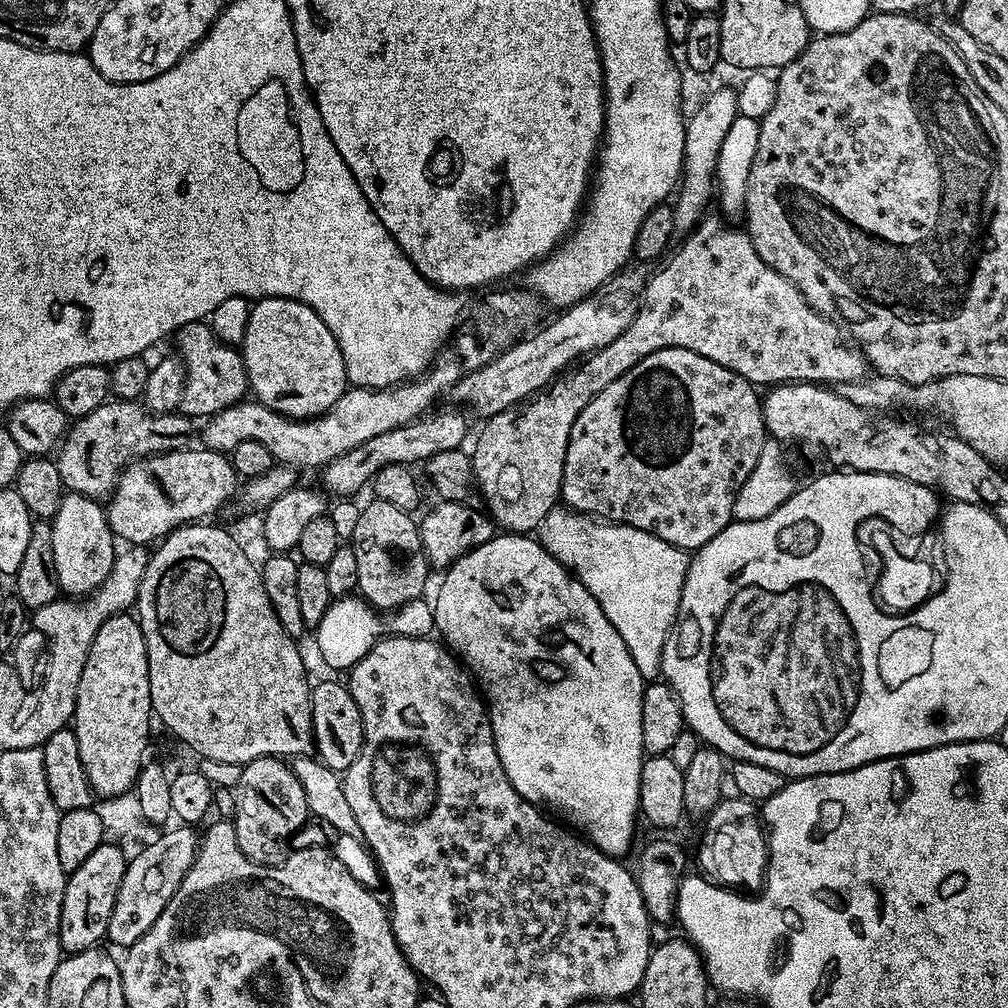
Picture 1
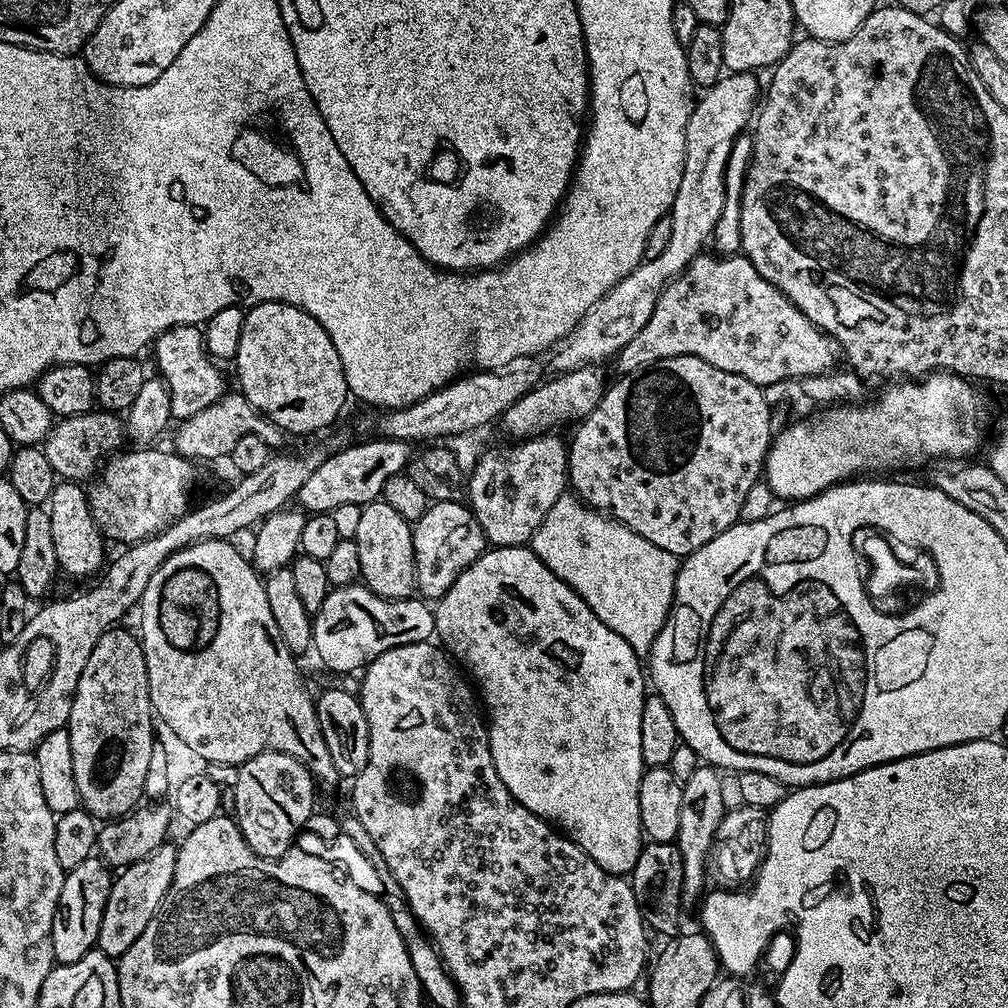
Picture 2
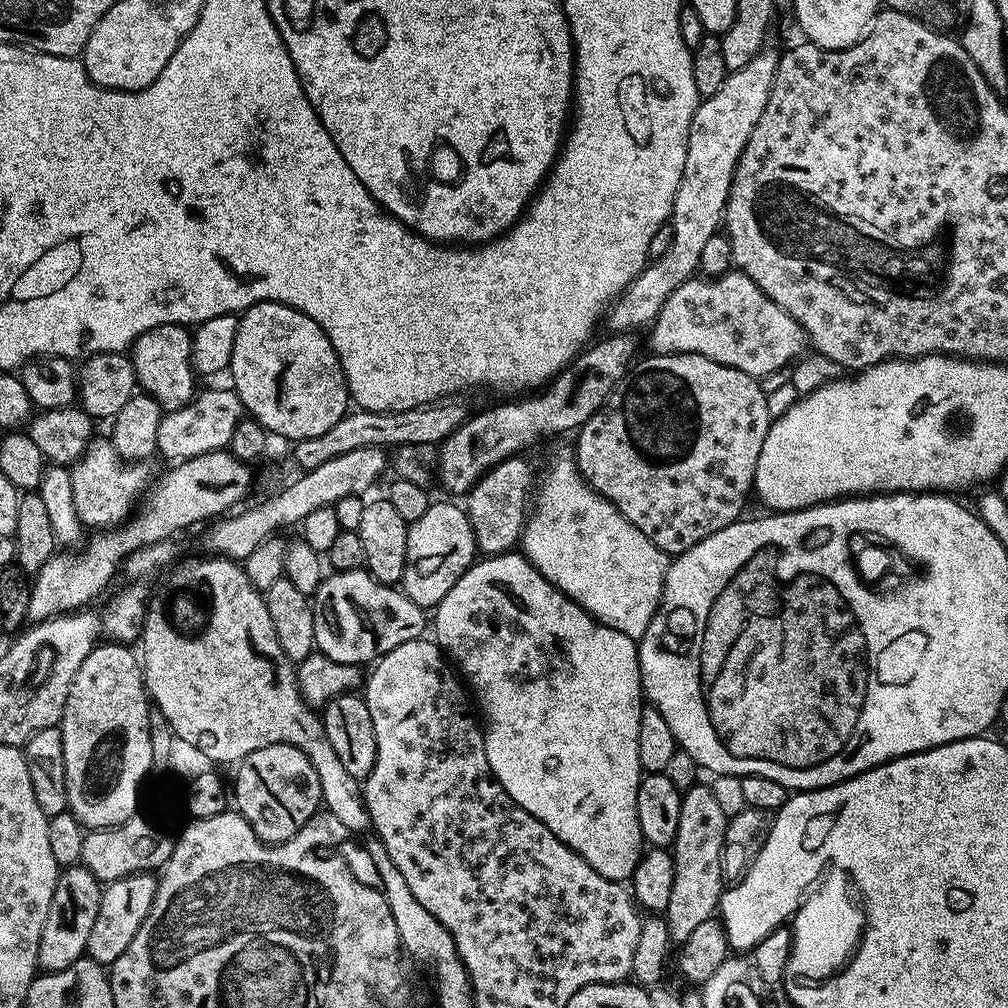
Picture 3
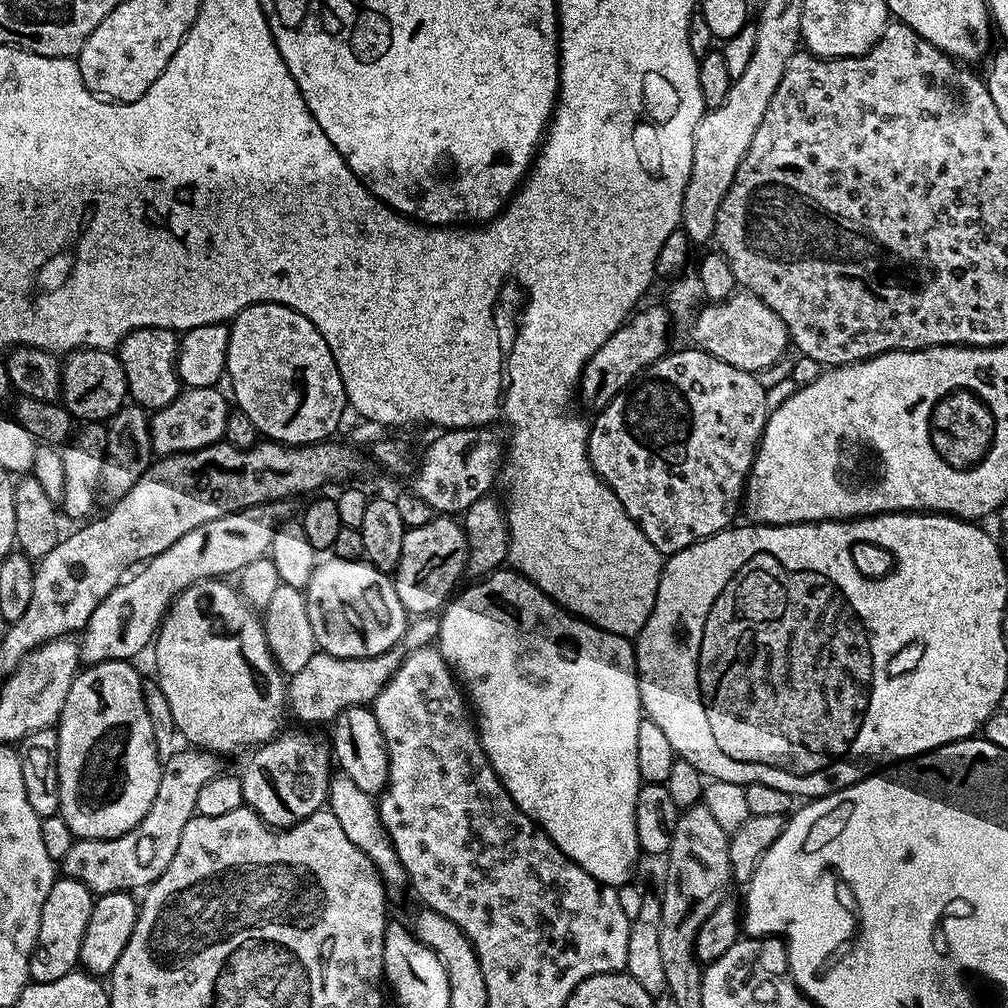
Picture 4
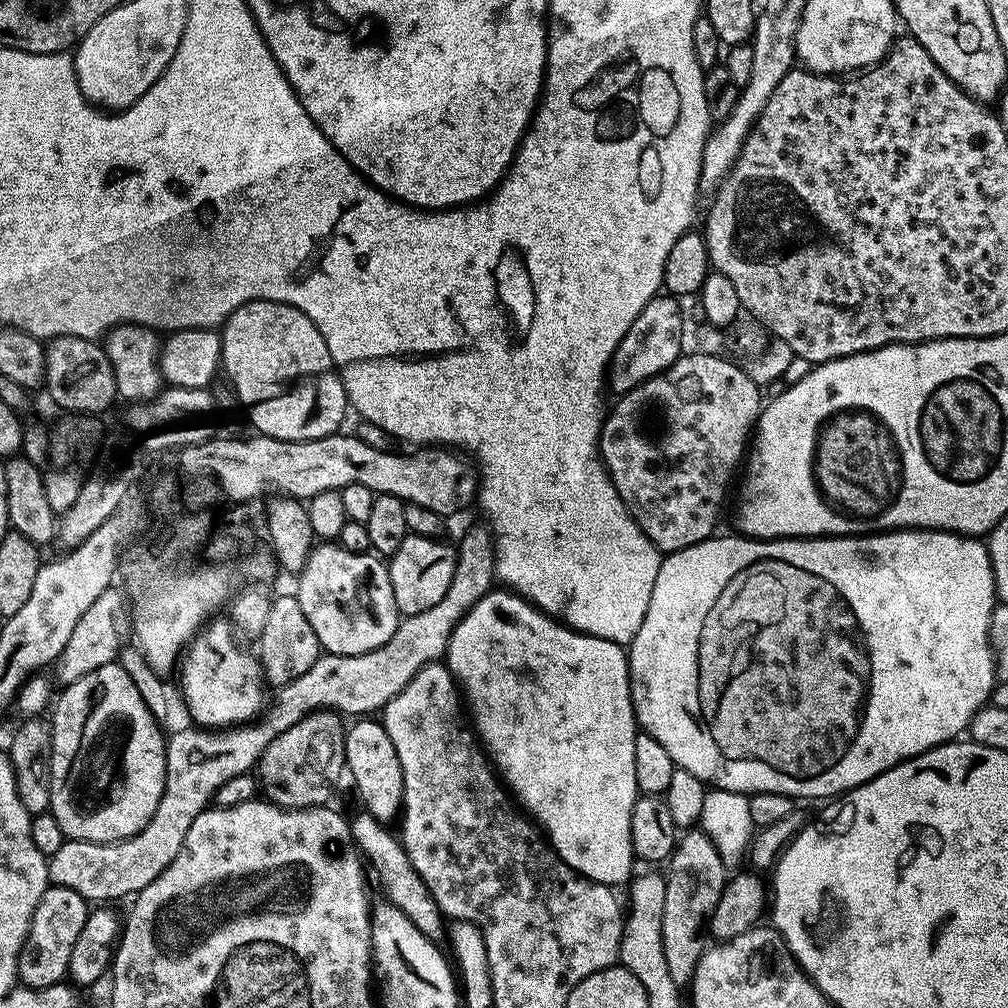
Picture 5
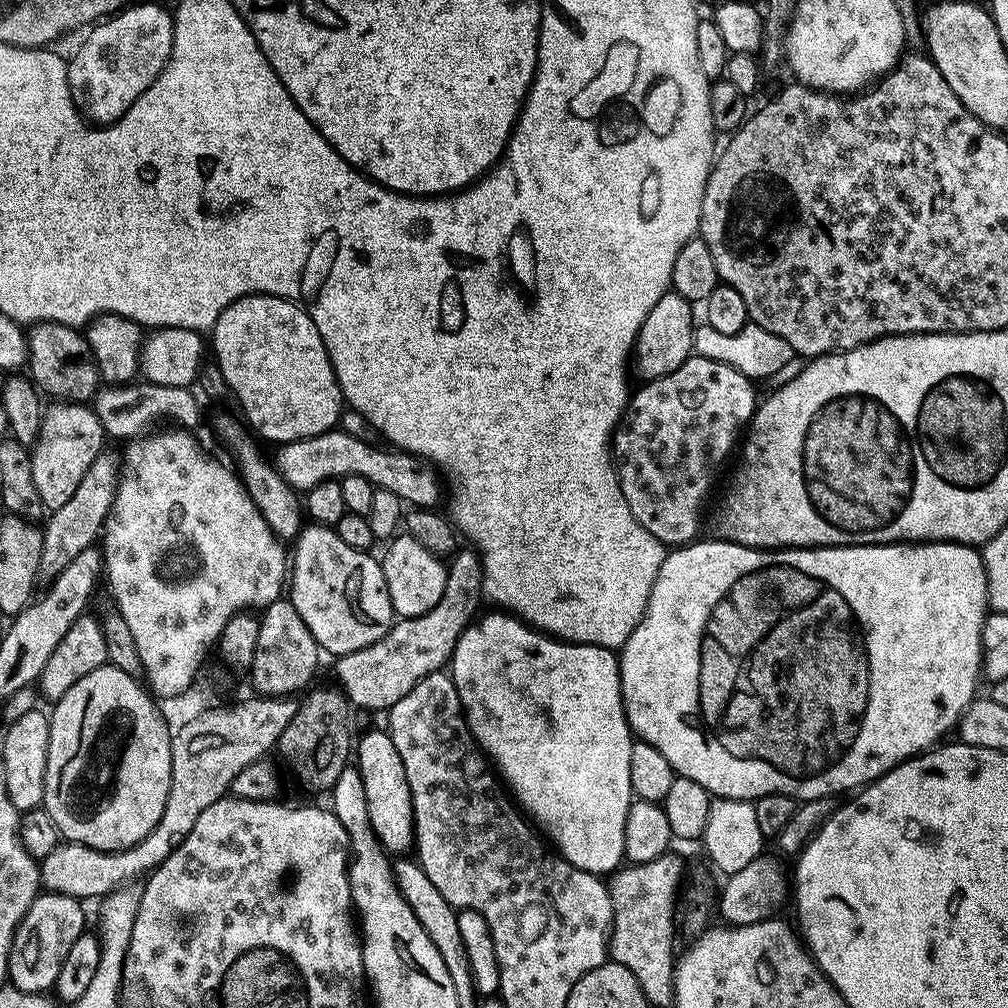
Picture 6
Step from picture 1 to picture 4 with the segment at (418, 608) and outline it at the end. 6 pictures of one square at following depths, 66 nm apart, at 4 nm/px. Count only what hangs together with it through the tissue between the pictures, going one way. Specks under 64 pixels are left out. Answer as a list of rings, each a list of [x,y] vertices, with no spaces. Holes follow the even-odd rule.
[[[367,559],[337,560],[317,563],[314,574],[306,589],[310,626],[314,626],[316,647],[321,652],[328,652],[338,658],[368,660],[371,656],[380,656],[397,647],[404,639],[404,632],[410,623],[410,613],[402,606],[393,577],[378,570]]]

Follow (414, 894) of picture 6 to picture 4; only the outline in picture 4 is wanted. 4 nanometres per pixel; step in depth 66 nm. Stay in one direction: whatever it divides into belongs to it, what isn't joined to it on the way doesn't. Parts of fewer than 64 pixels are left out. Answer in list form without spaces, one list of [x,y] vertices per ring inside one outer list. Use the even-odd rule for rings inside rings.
[[[343,774],[333,775],[328,782],[328,803],[327,811],[338,818],[338,823],[342,825],[342,831],[346,833],[346,838],[366,854],[366,858],[376,868],[384,882],[384,887],[389,893],[400,892],[409,883],[408,871],[402,866],[402,862],[396,853],[396,847],[392,841],[392,835],[388,832],[388,825],[382,822],[380,810],[373,793],[366,790],[358,790],[358,785],[350,782],[350,778]]]

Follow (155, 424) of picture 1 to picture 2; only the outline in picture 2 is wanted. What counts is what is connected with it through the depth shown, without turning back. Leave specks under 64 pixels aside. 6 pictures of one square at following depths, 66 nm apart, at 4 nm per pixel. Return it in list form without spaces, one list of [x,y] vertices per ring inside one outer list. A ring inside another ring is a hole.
[[[93,410],[86,414],[57,419],[53,423],[52,429],[48,431],[48,435],[44,437],[42,447],[46,458],[50,461],[50,466],[55,470],[57,477],[61,481],[85,482],[84,480],[90,479],[95,472],[97,475],[101,471],[102,465],[109,456],[121,451],[123,444],[120,443],[123,440],[126,440],[125,421],[115,412]]]

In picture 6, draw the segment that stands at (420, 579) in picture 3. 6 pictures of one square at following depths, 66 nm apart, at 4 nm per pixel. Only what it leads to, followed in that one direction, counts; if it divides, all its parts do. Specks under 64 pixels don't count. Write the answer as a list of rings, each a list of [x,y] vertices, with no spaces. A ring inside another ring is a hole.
[[[409,534],[397,535],[387,548],[388,553],[382,556],[382,567],[393,613],[400,618],[426,614],[440,601],[446,590],[448,564],[440,561],[443,559],[437,553],[431,552]]]

